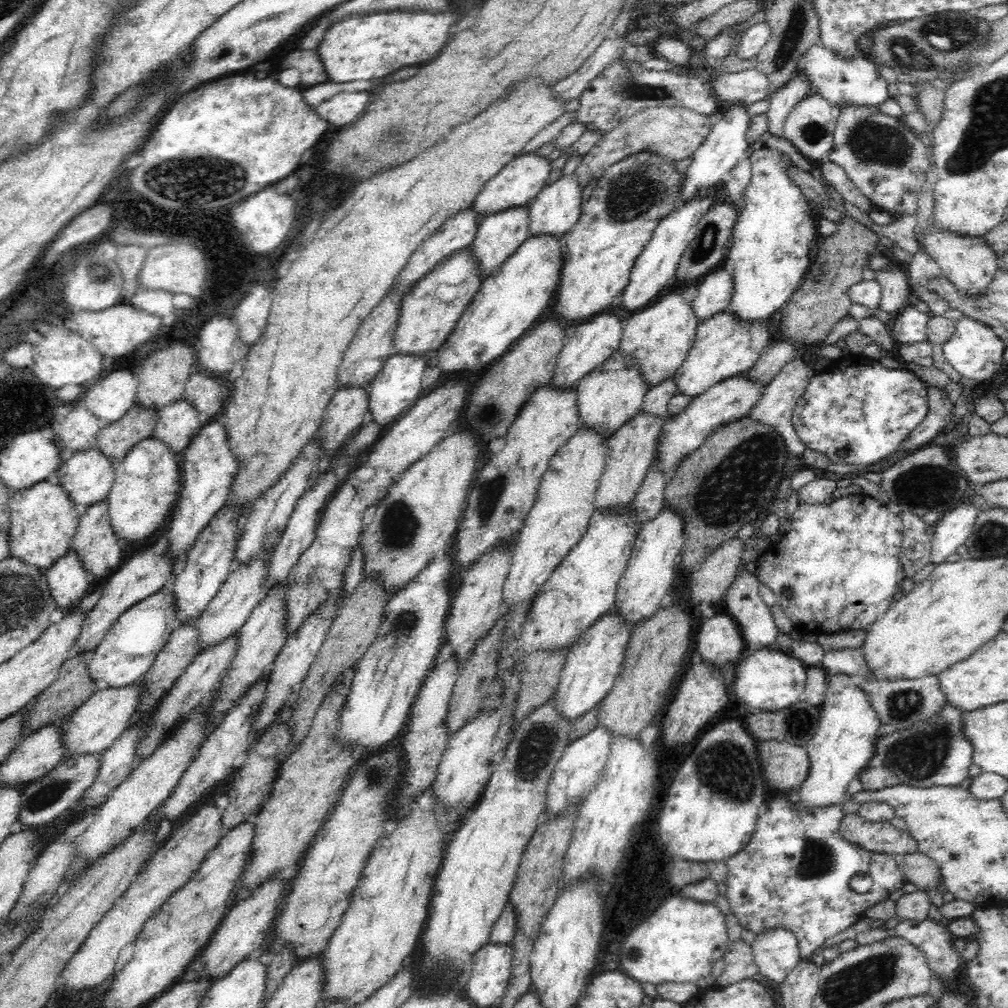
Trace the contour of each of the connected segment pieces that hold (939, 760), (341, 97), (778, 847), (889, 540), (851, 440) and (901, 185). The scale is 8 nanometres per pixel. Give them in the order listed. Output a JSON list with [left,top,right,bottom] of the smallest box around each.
[[867,704,973,788],[316,92,370,126],[724,792,905,960],[758,492,902,635],[792,352,929,465],[829,105,935,218]]

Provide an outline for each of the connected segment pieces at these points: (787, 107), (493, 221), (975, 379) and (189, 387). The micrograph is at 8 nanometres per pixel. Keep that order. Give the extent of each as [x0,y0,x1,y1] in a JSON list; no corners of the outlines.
[[766,75,810,137],[468,206,530,281],[943,317,1005,385],[184,372,230,422]]

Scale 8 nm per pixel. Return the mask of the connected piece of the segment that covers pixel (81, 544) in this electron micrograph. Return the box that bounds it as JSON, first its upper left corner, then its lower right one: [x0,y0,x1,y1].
[70,499,124,581]

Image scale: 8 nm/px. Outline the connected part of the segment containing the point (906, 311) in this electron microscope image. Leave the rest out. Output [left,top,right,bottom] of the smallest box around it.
[891,297,930,344]

